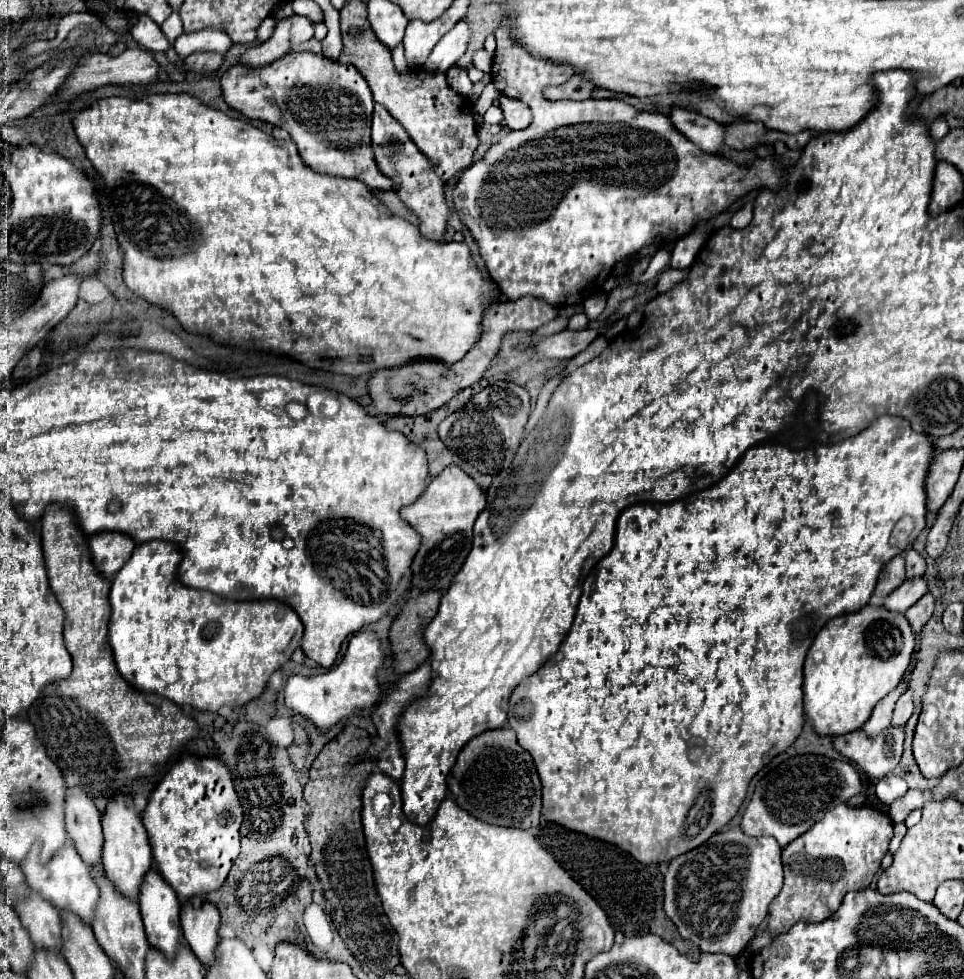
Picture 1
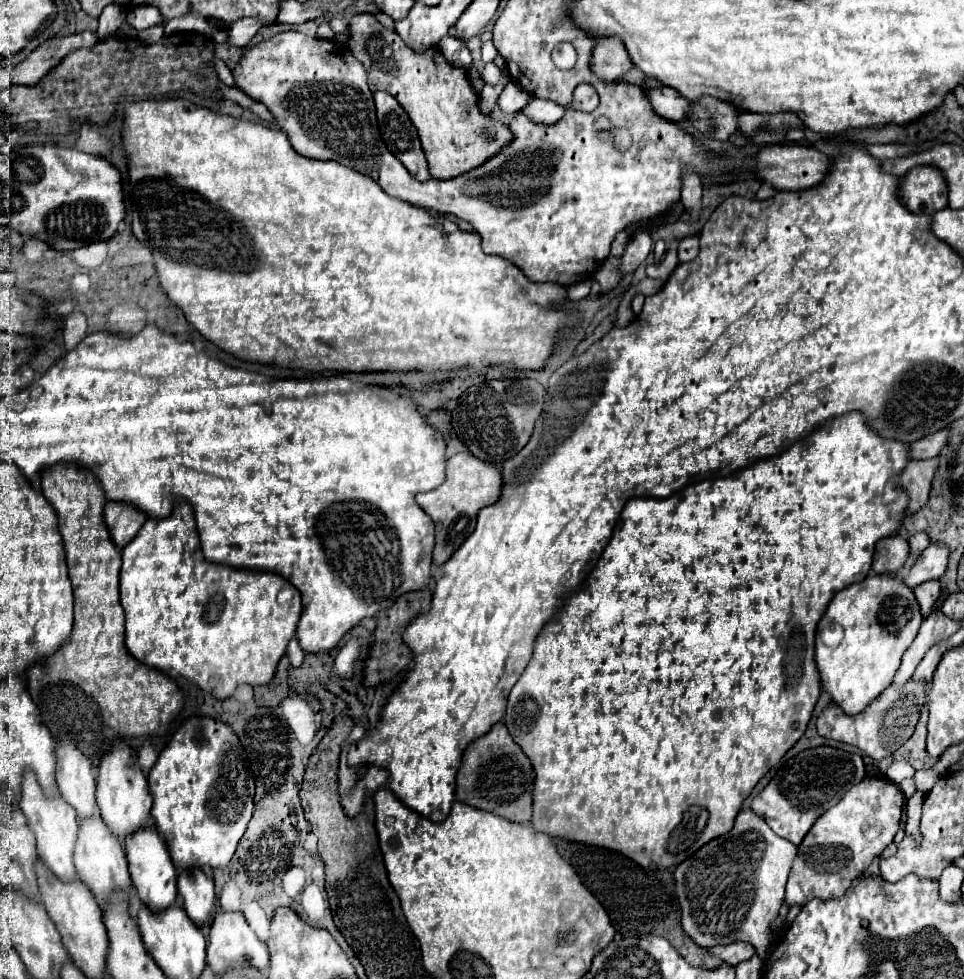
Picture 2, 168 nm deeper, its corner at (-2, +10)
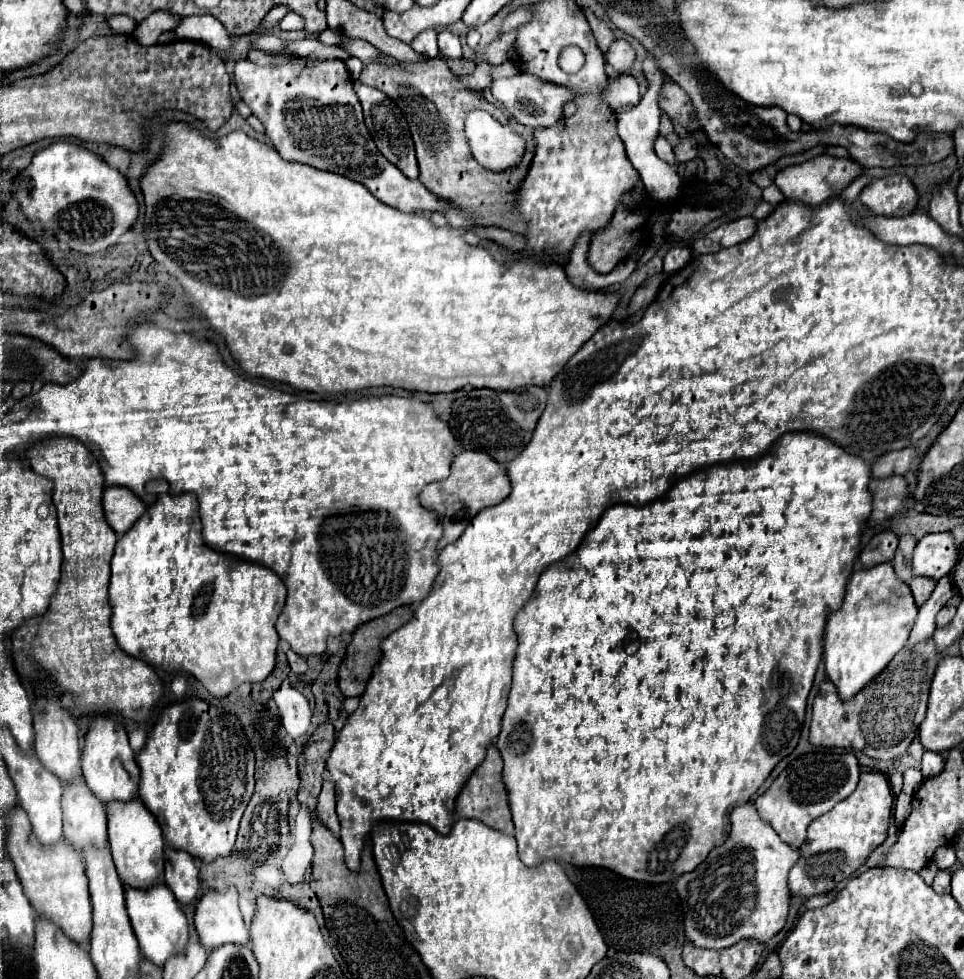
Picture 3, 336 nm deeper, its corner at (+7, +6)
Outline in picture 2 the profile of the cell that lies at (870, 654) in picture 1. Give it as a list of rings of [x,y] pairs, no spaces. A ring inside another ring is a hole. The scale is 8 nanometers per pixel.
[[[874,575],[842,589],[830,601],[817,627],[815,662],[822,689],[846,715],[864,711],[892,683],[902,655],[916,639],[920,625],[922,615],[914,593],[900,579]]]

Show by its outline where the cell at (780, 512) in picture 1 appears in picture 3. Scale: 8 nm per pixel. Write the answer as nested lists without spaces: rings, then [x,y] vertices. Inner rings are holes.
[[[787,433],[787,435],[781,435],[781,439],[777,439],[769,447],[769,451],[757,459],[703,467],[699,471],[693,471],[687,477],[681,477],[679,483],[671,485],[669,491],[653,503],[647,503],[643,507],[631,507],[631,505],[609,507],[605,511],[605,515],[599,519],[599,523],[583,537],[579,547],[569,557],[565,557],[563,561],[557,561],[557,563],[551,563],[551,567],[547,567],[541,573],[541,579],[539,579],[531,599],[525,603],[525,607],[517,613],[517,617],[513,621],[513,631],[517,635],[517,651],[515,651],[515,659],[513,659],[513,683],[511,683],[509,703],[507,703],[505,717],[503,717],[503,727],[501,727],[501,733],[497,737],[499,753],[501,753],[503,763],[505,763],[503,783],[507,789],[509,809],[511,809],[513,823],[515,823],[515,839],[519,843],[519,857],[527,867],[537,867],[543,861],[553,859],[553,861],[565,861],[565,863],[575,865],[575,867],[611,869],[617,875],[633,879],[633,881],[667,883],[667,881],[673,881],[687,871],[693,871],[699,863],[705,861],[705,857],[709,855],[709,851],[713,847],[725,843],[729,829],[731,829],[729,813],[735,807],[747,803],[757,793],[757,789],[763,785],[763,781],[769,777],[769,773],[775,769],[775,765],[797,747],[801,727],[805,721],[807,695],[809,695],[809,689],[813,685],[815,669],[817,669],[817,665],[821,661],[821,653],[823,653],[825,623],[827,623],[827,617],[833,611],[837,611],[843,603],[845,585],[851,577],[853,563],[859,557],[861,527],[865,525],[865,521],[871,515],[871,495],[867,489],[869,481],[871,481],[871,465],[863,463],[863,459],[855,459],[855,455],[847,455],[841,447],[835,447],[835,443],[825,443],[825,439],[819,439],[819,435]]]

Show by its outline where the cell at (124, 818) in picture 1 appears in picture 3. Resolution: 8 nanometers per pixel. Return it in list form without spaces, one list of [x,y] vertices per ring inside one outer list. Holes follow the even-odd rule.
[[[93,717],[89,731],[85,735],[85,747],[81,753],[81,767],[83,777],[89,789],[103,801],[109,803],[113,799],[129,801],[137,795],[139,789],[139,767],[135,765],[135,753],[129,747],[127,731],[121,723],[113,721],[111,717]]]

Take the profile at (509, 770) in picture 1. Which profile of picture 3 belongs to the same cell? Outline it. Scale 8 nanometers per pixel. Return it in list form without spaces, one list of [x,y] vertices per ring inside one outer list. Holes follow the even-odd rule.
[[[489,747],[485,761],[475,769],[475,773],[469,777],[467,785],[463,787],[461,795],[457,797],[455,815],[461,819],[477,819],[477,821],[485,823],[487,827],[503,831],[503,833],[513,833],[513,821],[511,821],[509,805],[507,805],[505,785],[501,781],[501,771],[503,771],[503,761],[501,761],[499,751],[495,747]]]

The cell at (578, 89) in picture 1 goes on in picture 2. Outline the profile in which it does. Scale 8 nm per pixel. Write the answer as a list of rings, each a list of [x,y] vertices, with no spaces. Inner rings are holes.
[[[606,39],[604,43],[596,43],[590,59],[590,69],[600,81],[604,83],[616,81],[630,67],[632,61],[628,59],[628,53],[622,43],[616,43],[616,39]]]

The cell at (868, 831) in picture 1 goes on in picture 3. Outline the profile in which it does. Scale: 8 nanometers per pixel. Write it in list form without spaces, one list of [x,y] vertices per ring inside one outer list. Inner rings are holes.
[[[877,771],[861,773],[857,789],[831,811],[823,813],[811,821],[807,829],[807,839],[799,847],[799,863],[789,873],[789,889],[795,897],[811,897],[829,893],[837,883],[855,873],[865,865],[869,853],[877,849],[887,839],[889,817],[893,809],[893,793],[887,777]]]

